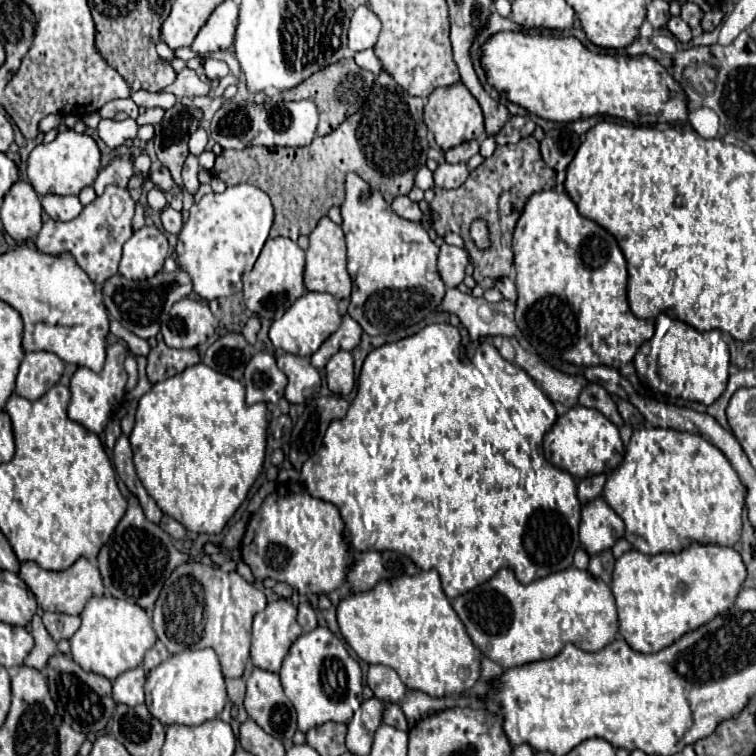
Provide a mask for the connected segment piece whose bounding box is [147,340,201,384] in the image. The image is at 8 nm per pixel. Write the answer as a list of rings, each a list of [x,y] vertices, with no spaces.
[[[159,340],[159,344],[151,348],[147,356],[147,378],[151,384],[161,382],[169,376],[183,372],[187,366],[193,366],[199,360],[201,358],[197,350],[175,350],[169,348],[163,340]]]

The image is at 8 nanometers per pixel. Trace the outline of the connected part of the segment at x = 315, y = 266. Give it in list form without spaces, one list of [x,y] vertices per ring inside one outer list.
[[[323,216],[317,228],[309,234],[307,264],[305,264],[305,288],[311,292],[327,292],[335,300],[349,298],[352,291],[352,280],[347,274],[347,256],[345,256],[345,234],[341,226]]]

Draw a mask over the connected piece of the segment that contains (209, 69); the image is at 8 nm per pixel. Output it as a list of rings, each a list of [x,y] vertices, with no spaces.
[[[209,58],[209,60],[203,64],[203,68],[205,68],[205,74],[207,74],[209,80],[213,80],[213,78],[223,78],[223,76],[229,74],[227,64],[221,62],[221,60],[213,60],[213,58]]]

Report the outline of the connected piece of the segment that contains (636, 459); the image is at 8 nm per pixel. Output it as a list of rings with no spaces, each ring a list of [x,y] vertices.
[[[635,428],[623,464],[607,476],[603,500],[625,522],[625,540],[643,554],[683,550],[683,546],[689,546],[691,542],[719,542],[721,546],[733,546],[741,536],[745,488],[725,454],[697,434],[671,428]]]

